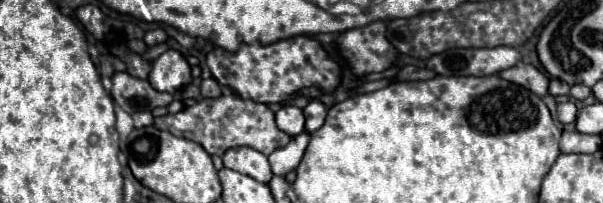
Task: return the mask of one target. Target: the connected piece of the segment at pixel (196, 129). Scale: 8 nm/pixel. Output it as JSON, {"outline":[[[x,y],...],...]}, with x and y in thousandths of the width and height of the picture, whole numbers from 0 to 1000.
{"outline":[[[375,463],[365,483],[338,483],[325,522],[312,522],[295,562],[259,581],[255,621],[262,640],[275,640],[282,660],[292,660],[299,680],[332,709],[348,768],[355,759],[368,768],[378,729],[391,729],[391,719],[415,719],[444,768],[481,700],[481,670],[458,631],[454,552],[441,512],[405,493],[395,463]]]}

